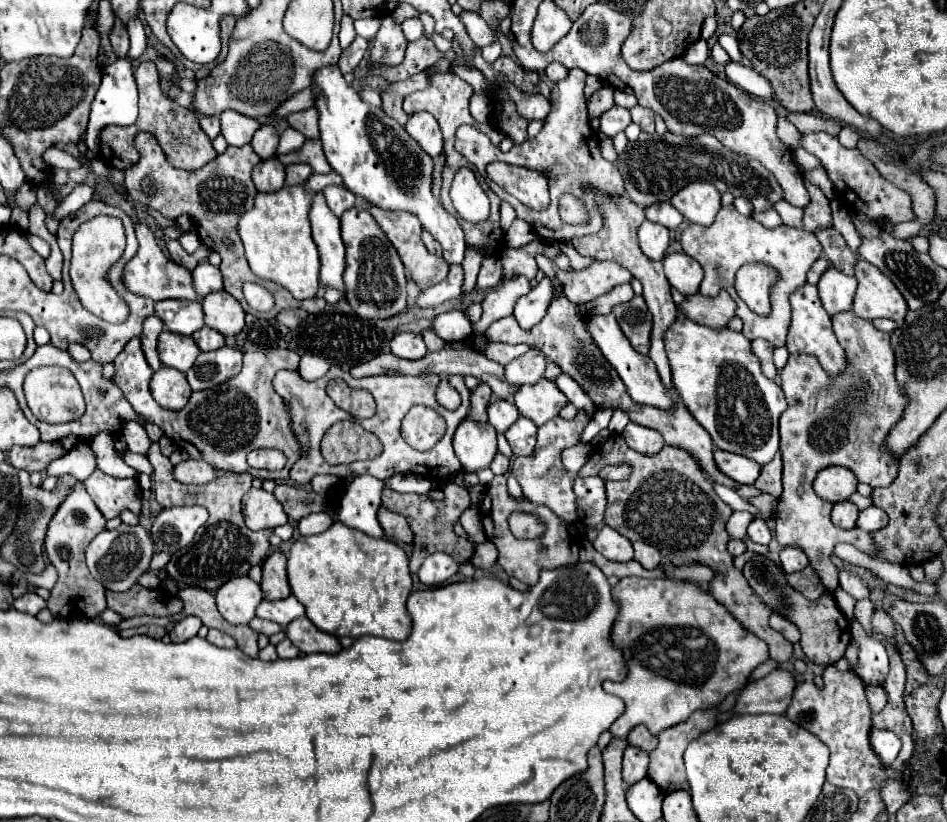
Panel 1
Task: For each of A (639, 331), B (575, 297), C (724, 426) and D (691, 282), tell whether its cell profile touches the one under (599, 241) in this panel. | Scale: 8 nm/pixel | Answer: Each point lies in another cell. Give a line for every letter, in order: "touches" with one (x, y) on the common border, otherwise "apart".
A: touches (652, 322)
B: touches (619, 265)
C: touches (665, 350)
D: touches (665, 274)

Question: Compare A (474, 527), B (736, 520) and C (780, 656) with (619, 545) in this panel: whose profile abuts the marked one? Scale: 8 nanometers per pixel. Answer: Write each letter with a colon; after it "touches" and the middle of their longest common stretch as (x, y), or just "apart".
A: apart
B: apart
C: touches (619, 532)

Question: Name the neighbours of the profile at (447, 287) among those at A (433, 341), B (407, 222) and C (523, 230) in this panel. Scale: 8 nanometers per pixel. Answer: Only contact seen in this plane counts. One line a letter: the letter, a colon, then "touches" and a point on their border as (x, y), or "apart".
A: apart
B: touches (439, 280)
C: apart

